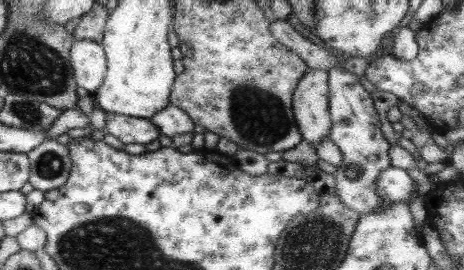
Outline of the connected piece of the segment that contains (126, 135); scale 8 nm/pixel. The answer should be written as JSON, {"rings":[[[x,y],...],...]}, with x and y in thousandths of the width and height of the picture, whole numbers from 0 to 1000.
{"rings":[[[226,419],[228,496],[250,507],[254,522],[276,537],[276,530],[302,530],[313,537],[332,522],[343,504],[341,478],[323,456],[321,441],[278,433]]]}

